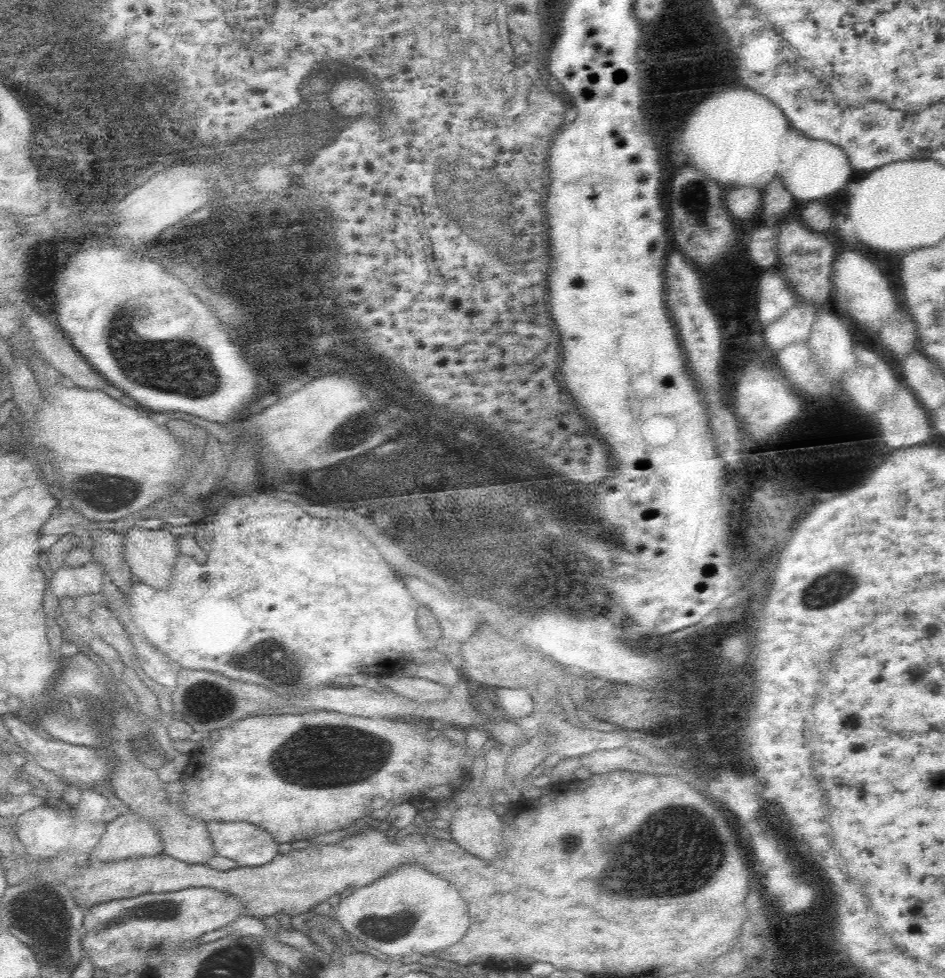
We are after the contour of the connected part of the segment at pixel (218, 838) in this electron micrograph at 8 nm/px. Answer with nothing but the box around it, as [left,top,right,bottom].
[207,822,277,868]

